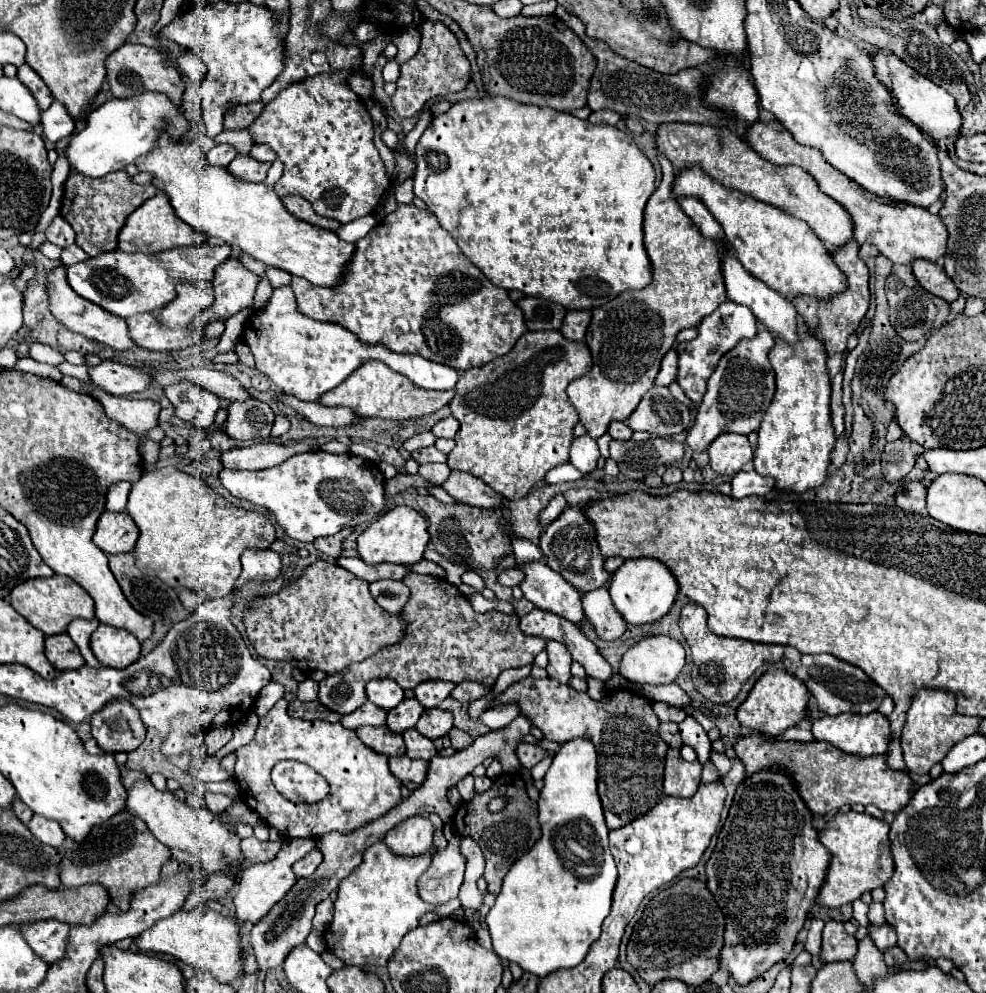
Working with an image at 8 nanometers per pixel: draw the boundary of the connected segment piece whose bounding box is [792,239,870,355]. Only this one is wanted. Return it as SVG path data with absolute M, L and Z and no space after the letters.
M852 239L848 245L838 249L834 253L836 265L844 271L848 277L848 293L844 297L836 297L836 301L812 301L812 297L798 297L794 303L798 315L804 321L804 327L824 343L824 349L828 355L834 353L846 353L848 347L848 337L858 331L860 321L864 319L868 305L870 305L870 291L868 291L868 267L864 261L858 259L858 245Z

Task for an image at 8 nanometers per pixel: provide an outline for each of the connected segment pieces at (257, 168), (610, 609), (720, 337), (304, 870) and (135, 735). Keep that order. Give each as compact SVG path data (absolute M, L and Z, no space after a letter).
M238 155L226 169L230 175L234 175L236 179L248 181L248 183L262 183L266 179L266 171L270 165L260 163L252 157L242 157Z
M606 587L586 593L582 597L582 605L588 621L594 625L600 639L616 641L624 635L626 621L620 617L620 613L616 613Z
M726 301L722 303L712 315L704 317L698 325L698 337L688 341L688 343L680 343L676 347L678 351L678 377L676 383L684 389L684 393L694 401L700 403L704 393L706 393L706 383L710 379L710 375L714 373L718 361L732 351L740 341L744 339L754 339L758 335L758 321L754 317L754 313L734 301Z
M312 849L306 857L302 857L300 861L296 861L294 873L298 877L308 877L308 875L312 875L316 871L316 867L320 865L320 861L322 861L322 853L318 849Z
M128 701L106 705L100 713L92 715L90 725L98 747L108 753L130 753L146 737L146 727Z

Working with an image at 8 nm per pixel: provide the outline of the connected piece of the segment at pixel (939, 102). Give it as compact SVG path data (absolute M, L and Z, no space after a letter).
M878 49L872 55L872 65L874 65L874 75L876 79L888 89L890 97L896 101L898 109L902 109L902 115L910 119L914 125L918 125L924 133L928 133L932 139L944 139L944 137L954 137L962 125L962 117L956 109L954 99L948 95L946 89L930 81L928 77L916 73L912 67L908 67L904 61L900 61L894 53L886 49Z

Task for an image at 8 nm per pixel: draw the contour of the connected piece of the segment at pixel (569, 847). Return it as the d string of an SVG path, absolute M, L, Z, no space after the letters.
M572 739L560 747L544 777L538 799L540 839L508 871L502 891L490 909L486 923L490 929L496 955L518 963L522 969L546 977L556 969L576 967L584 961L590 945L600 937L602 923L612 907L612 893L618 871L610 853L608 827L604 823L602 803L598 797L598 755L588 739Z

